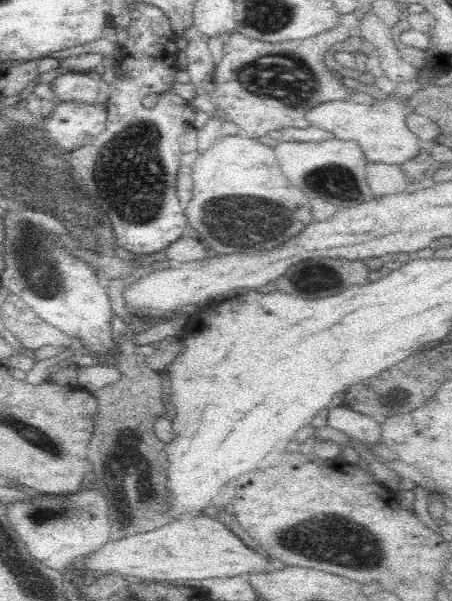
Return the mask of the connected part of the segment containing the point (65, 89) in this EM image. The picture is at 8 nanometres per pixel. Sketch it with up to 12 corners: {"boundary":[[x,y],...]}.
{"boundary":[[68,70],[50,82],[58,101],[92,103],[100,81]]}

